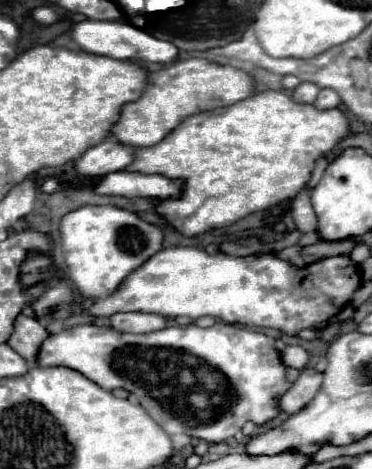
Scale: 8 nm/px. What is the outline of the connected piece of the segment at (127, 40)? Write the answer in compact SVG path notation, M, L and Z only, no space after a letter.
M91 19L81 21L71 29L71 39L77 45L81 45L81 49L87 53L107 55L113 59L131 59L131 61L167 65L167 63L177 61L177 57L179 57L179 49L173 43L155 39L147 31L137 29L135 25L125 23L125 21L91 21Z

